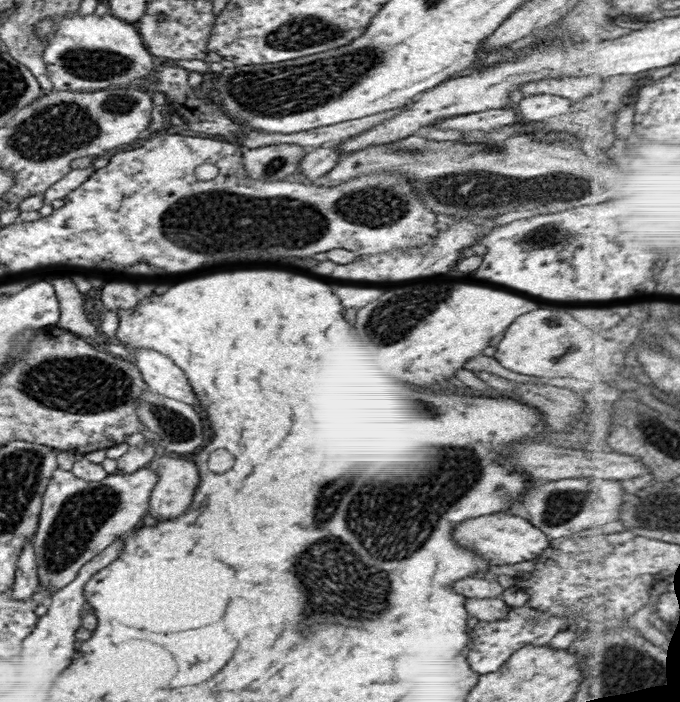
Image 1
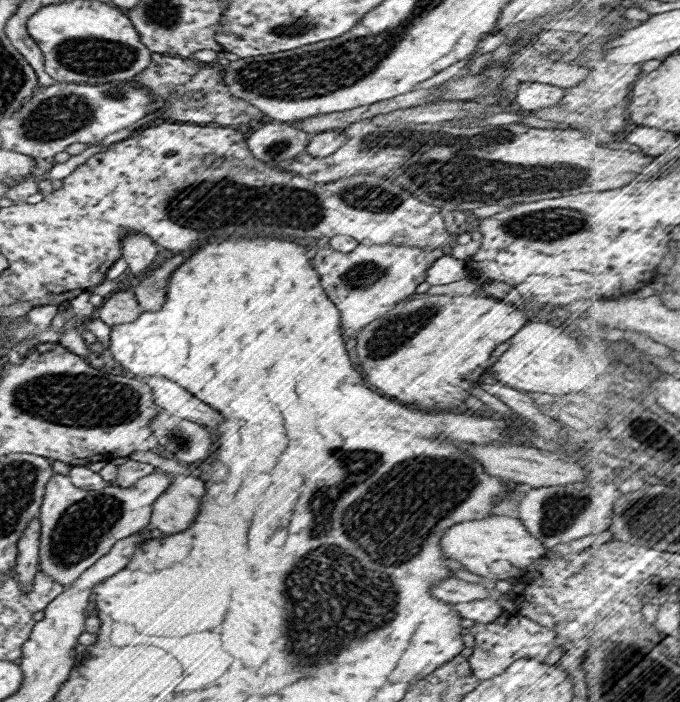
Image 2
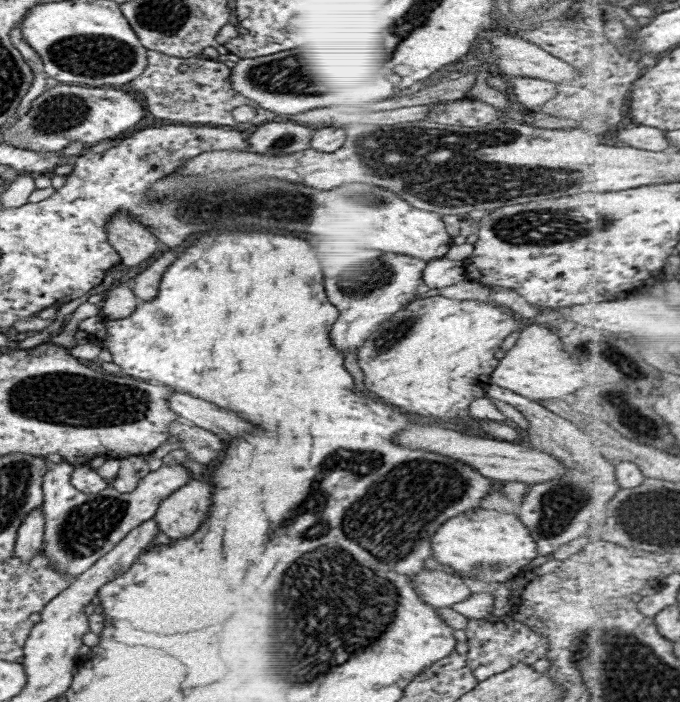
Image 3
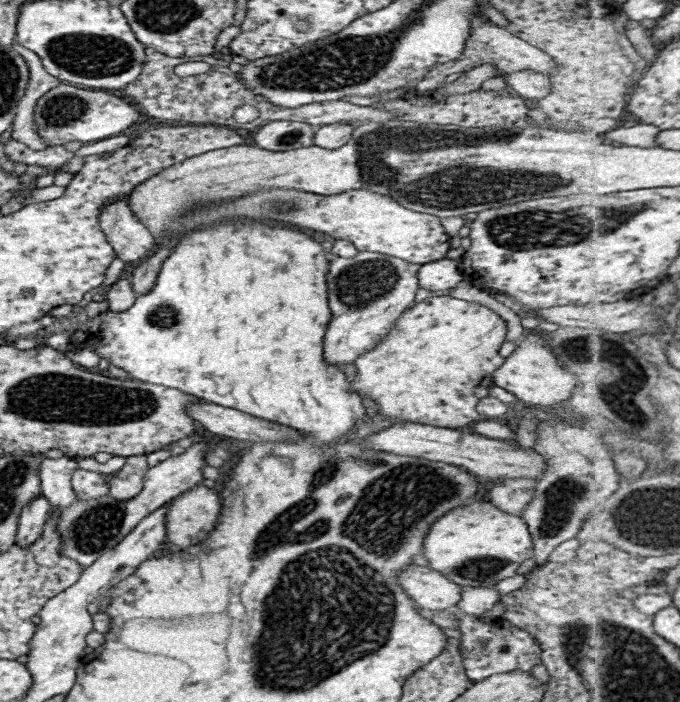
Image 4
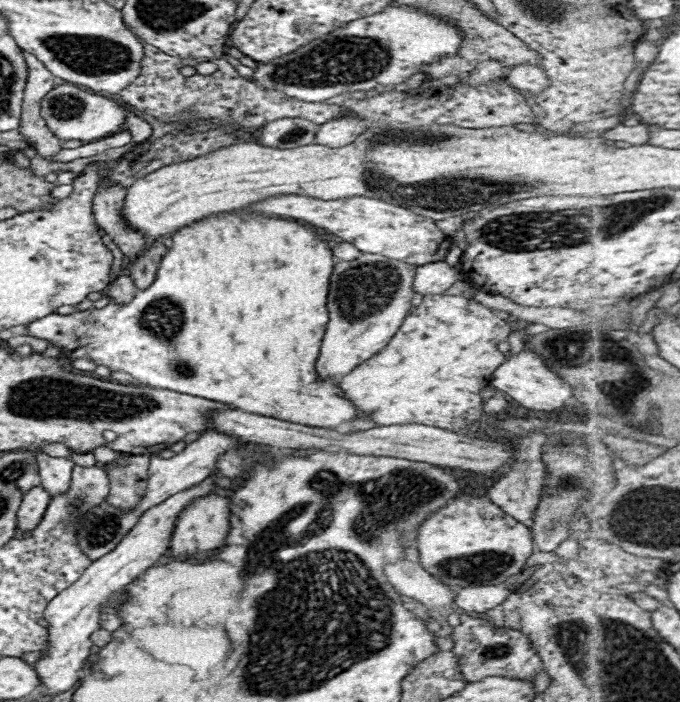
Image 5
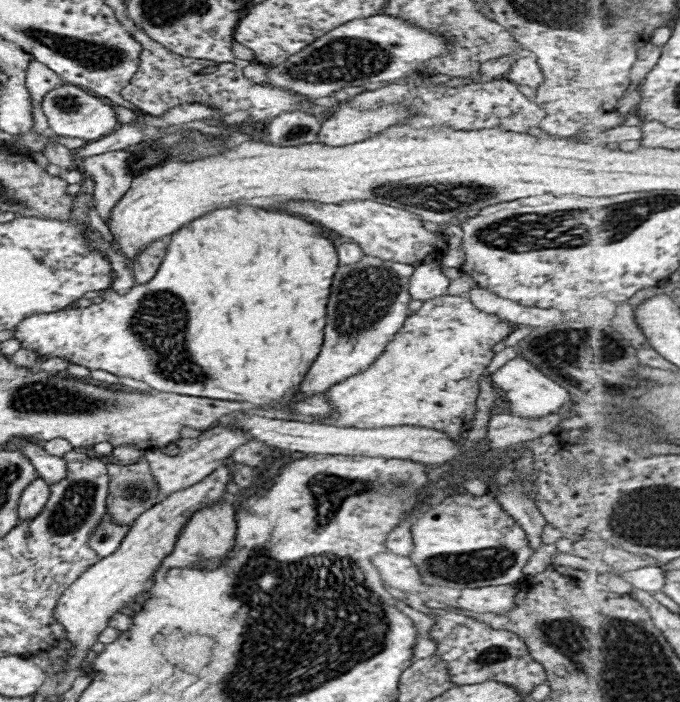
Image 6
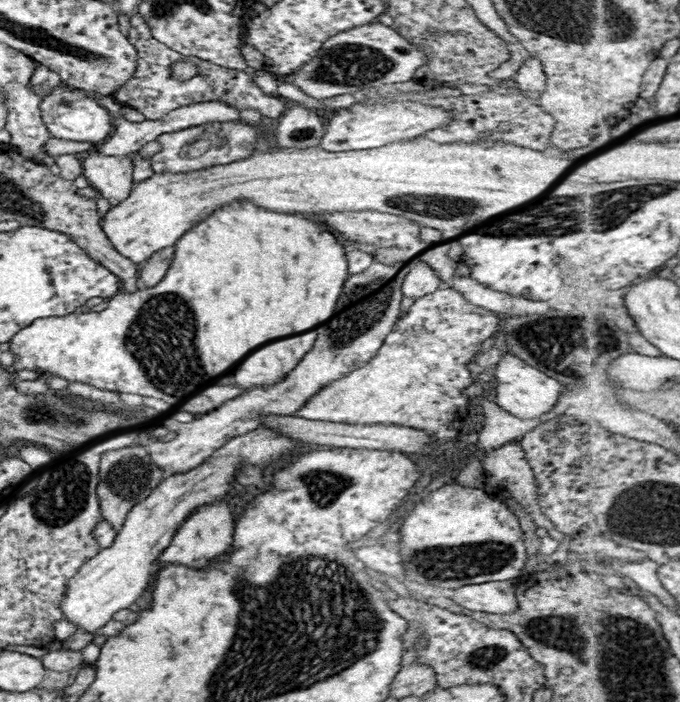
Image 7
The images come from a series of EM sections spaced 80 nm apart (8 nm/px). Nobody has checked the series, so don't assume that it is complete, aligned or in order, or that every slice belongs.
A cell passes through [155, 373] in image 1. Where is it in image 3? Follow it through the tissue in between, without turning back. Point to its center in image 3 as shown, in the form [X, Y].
[217, 421]

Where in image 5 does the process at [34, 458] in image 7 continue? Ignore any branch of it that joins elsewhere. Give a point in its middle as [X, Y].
[54, 472]

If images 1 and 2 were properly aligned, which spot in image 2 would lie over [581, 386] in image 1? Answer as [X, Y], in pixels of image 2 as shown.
[581, 397]

